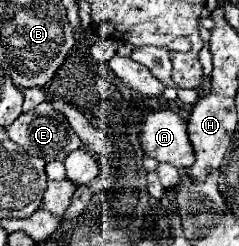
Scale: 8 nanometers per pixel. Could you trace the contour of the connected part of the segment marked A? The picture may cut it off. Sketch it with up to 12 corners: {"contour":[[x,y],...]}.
{"contour":[[170,110],[144,118],[144,154],[176,168],[194,164],[186,122]]}

